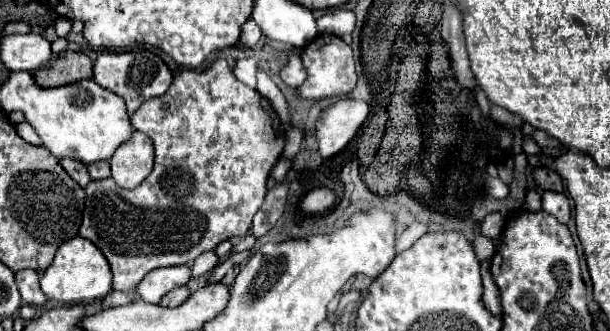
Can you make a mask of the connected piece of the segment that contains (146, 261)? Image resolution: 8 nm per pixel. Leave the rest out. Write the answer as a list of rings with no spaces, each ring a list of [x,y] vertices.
[[[223,58],[217,59],[207,71],[183,69],[177,73],[167,93],[143,103],[135,119],[131,117],[131,123],[137,131],[153,139],[155,167],[151,175],[131,191],[121,189],[111,177],[91,181],[85,187],[87,199],[79,229],[79,235],[97,245],[109,261],[113,289],[117,291],[133,291],[147,273],[159,267],[189,265],[221,241],[235,235],[245,237],[267,193],[269,171],[285,145],[285,131],[271,103],[259,91],[237,81]]]

